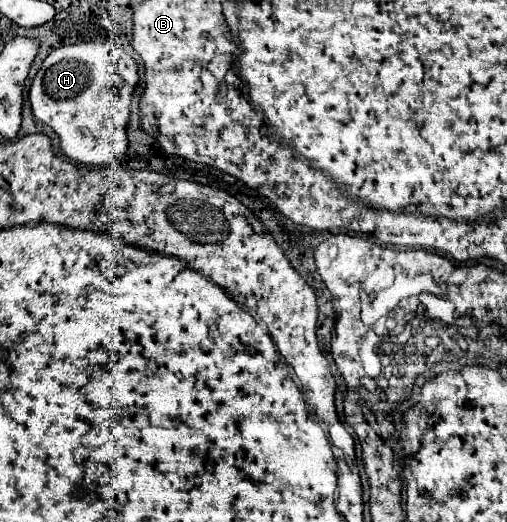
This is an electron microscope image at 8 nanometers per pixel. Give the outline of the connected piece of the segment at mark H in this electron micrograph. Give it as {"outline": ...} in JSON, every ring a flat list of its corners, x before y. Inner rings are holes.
{"outline":[[78,43,54,49,42,63,30,87,30,105,38,121,46,123,60,137,60,147,66,157,84,165,110,165,124,157,128,149,126,121,130,115,132,91,138,83,136,61,112,43]]}

